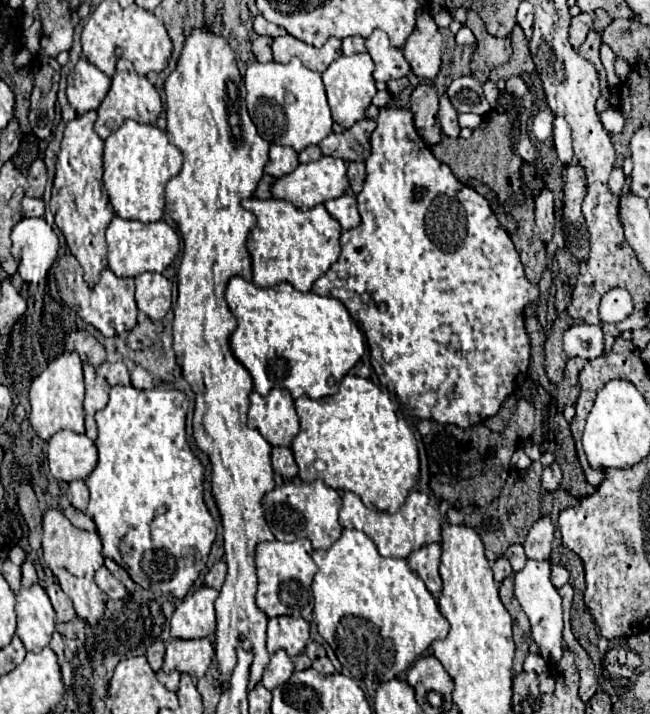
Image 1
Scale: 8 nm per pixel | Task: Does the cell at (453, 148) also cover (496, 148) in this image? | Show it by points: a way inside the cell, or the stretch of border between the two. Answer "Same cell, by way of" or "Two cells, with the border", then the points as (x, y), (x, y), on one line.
Same cell, by way of (475, 157)

